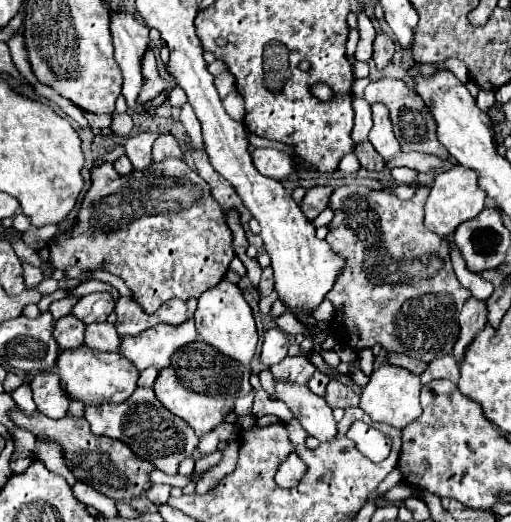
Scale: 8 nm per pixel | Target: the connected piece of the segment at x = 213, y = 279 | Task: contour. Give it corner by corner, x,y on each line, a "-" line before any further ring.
164,159
164,165
150,165
148,181
134,183
130,177
118,175
110,163
92,169
92,187
82,201
74,229
50,243
50,261
56,269
80,267
82,271
110,271
124,279
136,303
146,313
158,311
162,303
174,297
184,301
190,297
198,299
206,289
222,281
232,259
232,231
224,221
222,207
212,199
210,185
182,159

